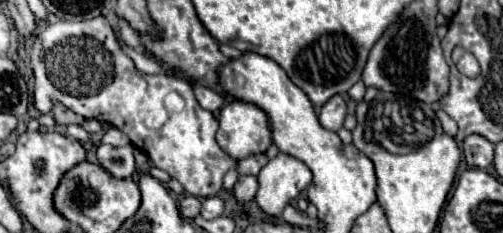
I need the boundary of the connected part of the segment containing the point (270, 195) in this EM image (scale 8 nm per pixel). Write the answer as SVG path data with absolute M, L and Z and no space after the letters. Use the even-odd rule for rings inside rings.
M284 152L268 160L257 177L259 187L254 200L260 210L270 216L280 216L284 206L312 182L308 166Z

